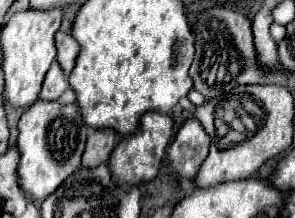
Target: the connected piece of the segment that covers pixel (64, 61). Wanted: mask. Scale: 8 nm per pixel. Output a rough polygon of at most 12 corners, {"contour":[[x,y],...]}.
{"contour":[[71,33],[55,35],[57,63],[69,75],[79,55]]}

